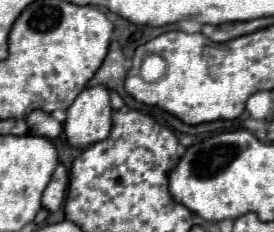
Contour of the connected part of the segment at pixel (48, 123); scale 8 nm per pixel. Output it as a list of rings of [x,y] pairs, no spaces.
[[[33,111],[27,119],[27,127],[31,135],[39,135],[39,137],[47,137],[47,139],[57,139],[61,133],[61,123],[55,121],[49,113],[45,111]]]

